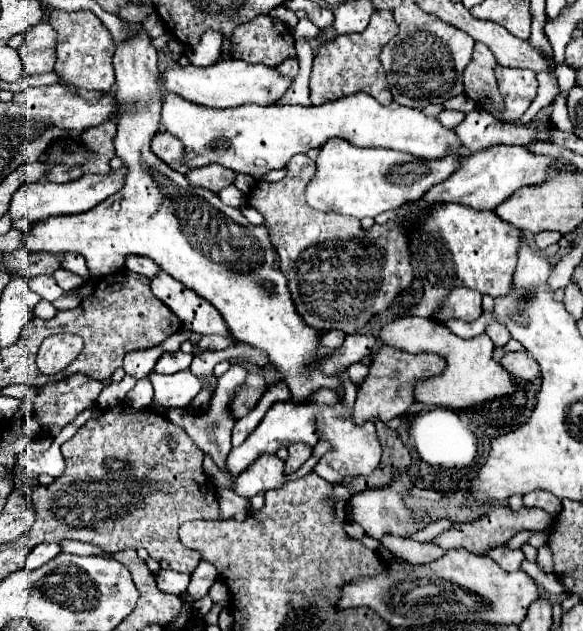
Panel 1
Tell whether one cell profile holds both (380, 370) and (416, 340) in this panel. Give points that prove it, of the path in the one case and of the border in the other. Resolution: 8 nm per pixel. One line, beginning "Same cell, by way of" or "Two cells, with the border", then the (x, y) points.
Two cells, with the border (383, 346), (388, 345), (399, 351), (406, 351), (412, 354), (434, 353), (445, 359), (447, 366)

